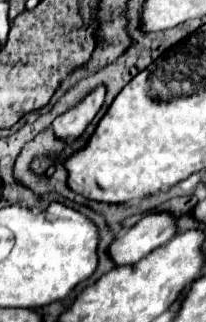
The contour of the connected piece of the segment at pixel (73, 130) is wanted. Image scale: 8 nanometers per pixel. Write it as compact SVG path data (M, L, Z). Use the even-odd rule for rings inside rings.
M99 85L91 93L87 93L79 103L75 103L67 113L59 115L53 121L55 135L59 139L79 137L87 129L91 119L97 115L97 111L101 109L103 99L105 99L105 85Z

